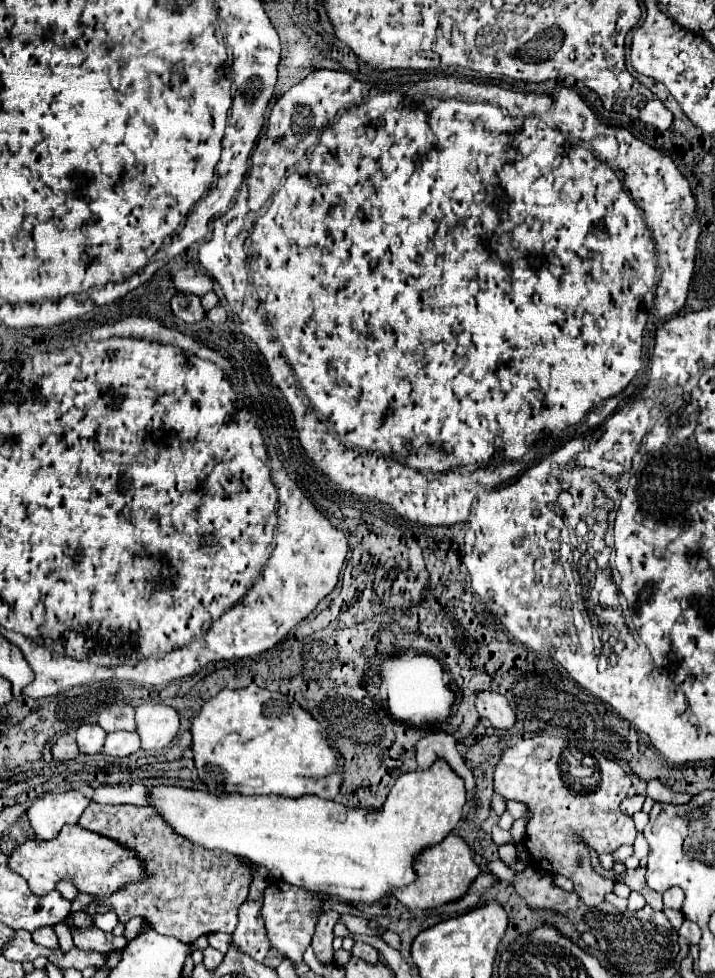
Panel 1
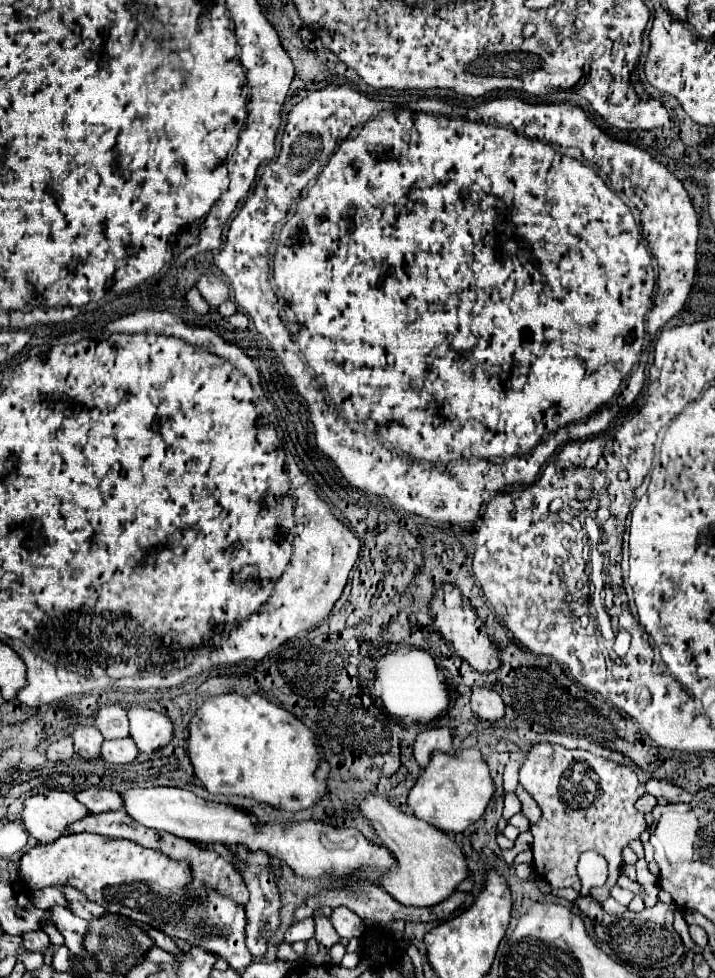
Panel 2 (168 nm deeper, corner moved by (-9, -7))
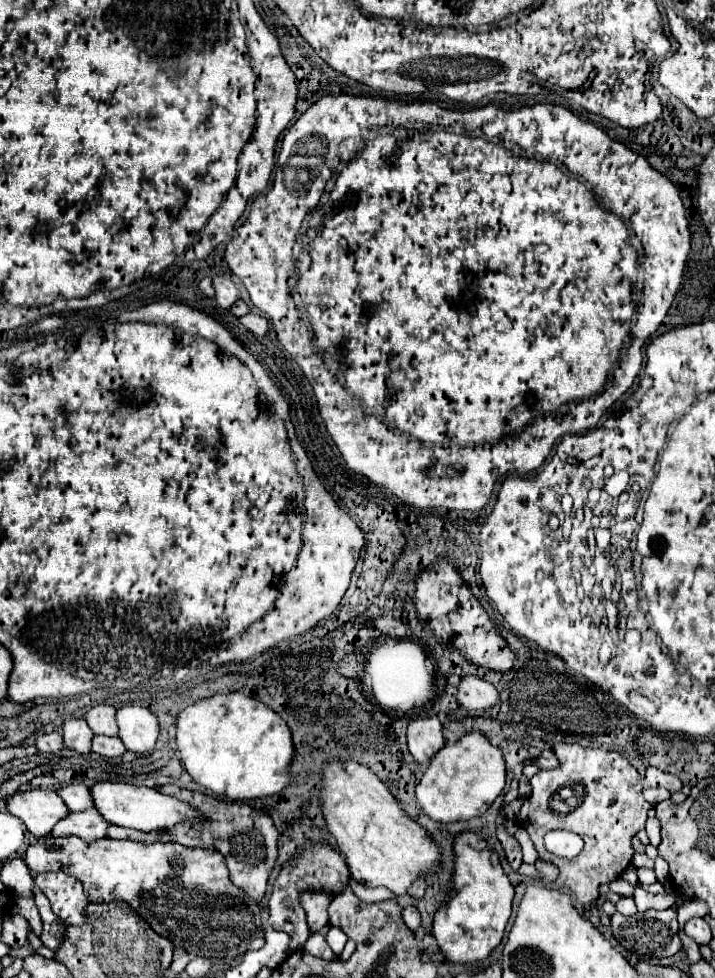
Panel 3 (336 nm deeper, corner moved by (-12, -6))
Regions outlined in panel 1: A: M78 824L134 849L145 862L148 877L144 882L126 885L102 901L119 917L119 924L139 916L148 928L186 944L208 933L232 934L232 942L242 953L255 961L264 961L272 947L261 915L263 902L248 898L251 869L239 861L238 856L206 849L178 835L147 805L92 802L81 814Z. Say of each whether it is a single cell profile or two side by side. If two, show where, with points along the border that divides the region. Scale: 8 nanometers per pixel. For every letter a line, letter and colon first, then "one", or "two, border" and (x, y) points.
A: two, border (248, 899), (238, 907), (237, 921), (232, 933)

